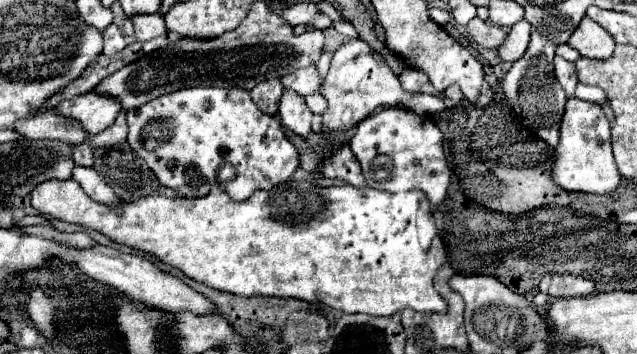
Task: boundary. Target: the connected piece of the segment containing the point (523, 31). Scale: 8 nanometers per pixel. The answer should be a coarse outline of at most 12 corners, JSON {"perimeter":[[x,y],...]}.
{"perimeter":[[516,22],[510,28],[498,58],[516,62],[528,48],[530,24]]}

